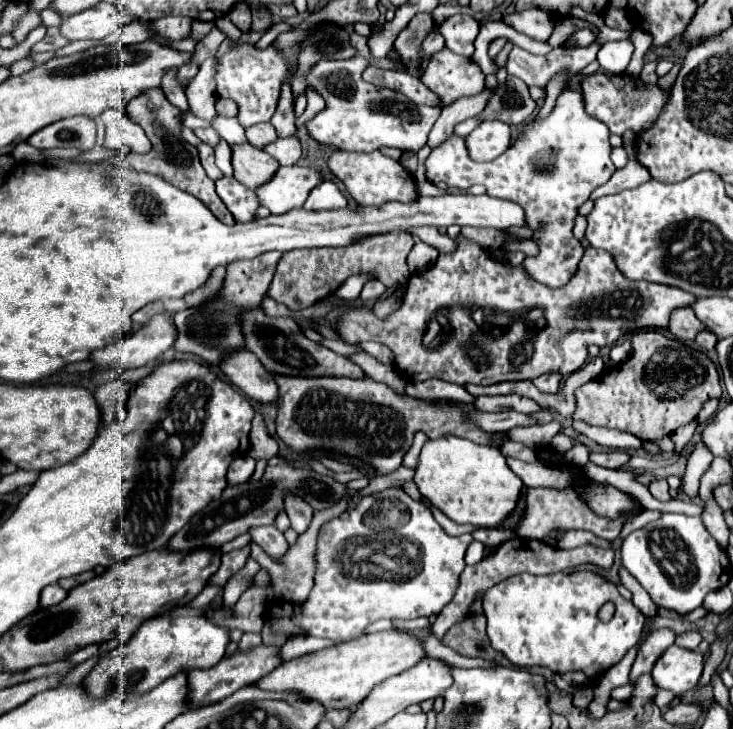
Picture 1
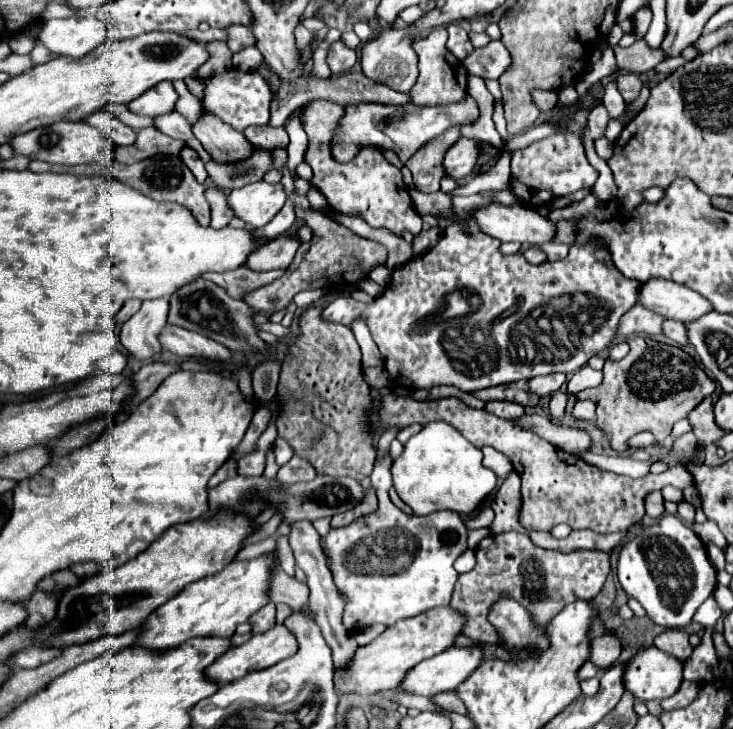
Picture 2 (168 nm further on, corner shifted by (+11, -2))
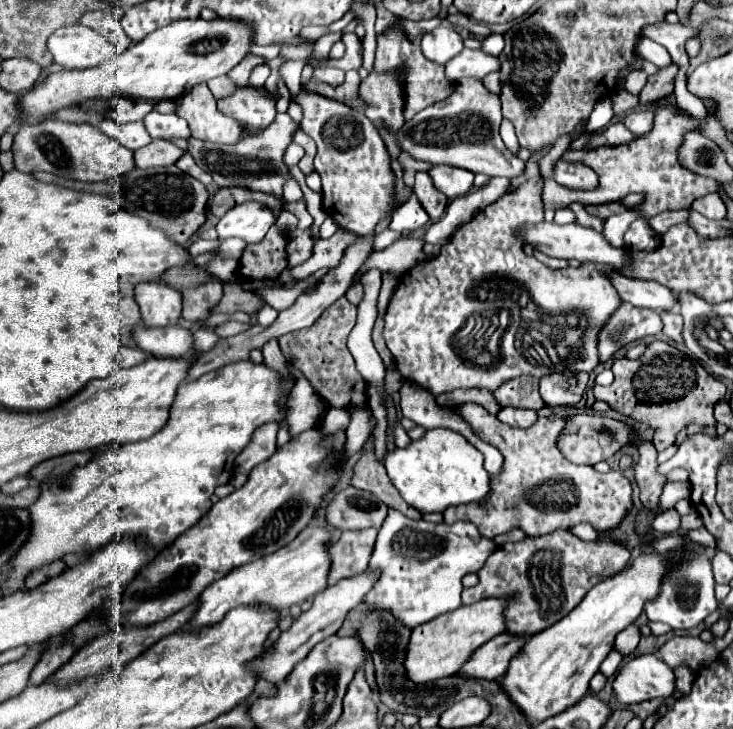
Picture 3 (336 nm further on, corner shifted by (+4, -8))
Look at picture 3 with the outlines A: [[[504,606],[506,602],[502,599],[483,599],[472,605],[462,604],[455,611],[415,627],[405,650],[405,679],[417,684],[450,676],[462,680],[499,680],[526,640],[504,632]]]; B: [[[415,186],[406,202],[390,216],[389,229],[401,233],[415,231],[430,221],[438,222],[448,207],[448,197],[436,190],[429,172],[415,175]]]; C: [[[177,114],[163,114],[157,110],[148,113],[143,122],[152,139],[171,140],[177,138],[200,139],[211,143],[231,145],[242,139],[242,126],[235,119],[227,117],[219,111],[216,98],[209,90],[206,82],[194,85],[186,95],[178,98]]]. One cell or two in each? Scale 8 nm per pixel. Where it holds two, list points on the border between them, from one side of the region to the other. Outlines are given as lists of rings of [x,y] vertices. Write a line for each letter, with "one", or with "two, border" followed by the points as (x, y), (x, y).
A: two, border (503, 632), (495, 634), (481, 644), (454, 672), (454, 675)
B: two, border (412, 192), (421, 206), (431, 220)
C: two, border (177, 114), (186, 122), (192, 137)

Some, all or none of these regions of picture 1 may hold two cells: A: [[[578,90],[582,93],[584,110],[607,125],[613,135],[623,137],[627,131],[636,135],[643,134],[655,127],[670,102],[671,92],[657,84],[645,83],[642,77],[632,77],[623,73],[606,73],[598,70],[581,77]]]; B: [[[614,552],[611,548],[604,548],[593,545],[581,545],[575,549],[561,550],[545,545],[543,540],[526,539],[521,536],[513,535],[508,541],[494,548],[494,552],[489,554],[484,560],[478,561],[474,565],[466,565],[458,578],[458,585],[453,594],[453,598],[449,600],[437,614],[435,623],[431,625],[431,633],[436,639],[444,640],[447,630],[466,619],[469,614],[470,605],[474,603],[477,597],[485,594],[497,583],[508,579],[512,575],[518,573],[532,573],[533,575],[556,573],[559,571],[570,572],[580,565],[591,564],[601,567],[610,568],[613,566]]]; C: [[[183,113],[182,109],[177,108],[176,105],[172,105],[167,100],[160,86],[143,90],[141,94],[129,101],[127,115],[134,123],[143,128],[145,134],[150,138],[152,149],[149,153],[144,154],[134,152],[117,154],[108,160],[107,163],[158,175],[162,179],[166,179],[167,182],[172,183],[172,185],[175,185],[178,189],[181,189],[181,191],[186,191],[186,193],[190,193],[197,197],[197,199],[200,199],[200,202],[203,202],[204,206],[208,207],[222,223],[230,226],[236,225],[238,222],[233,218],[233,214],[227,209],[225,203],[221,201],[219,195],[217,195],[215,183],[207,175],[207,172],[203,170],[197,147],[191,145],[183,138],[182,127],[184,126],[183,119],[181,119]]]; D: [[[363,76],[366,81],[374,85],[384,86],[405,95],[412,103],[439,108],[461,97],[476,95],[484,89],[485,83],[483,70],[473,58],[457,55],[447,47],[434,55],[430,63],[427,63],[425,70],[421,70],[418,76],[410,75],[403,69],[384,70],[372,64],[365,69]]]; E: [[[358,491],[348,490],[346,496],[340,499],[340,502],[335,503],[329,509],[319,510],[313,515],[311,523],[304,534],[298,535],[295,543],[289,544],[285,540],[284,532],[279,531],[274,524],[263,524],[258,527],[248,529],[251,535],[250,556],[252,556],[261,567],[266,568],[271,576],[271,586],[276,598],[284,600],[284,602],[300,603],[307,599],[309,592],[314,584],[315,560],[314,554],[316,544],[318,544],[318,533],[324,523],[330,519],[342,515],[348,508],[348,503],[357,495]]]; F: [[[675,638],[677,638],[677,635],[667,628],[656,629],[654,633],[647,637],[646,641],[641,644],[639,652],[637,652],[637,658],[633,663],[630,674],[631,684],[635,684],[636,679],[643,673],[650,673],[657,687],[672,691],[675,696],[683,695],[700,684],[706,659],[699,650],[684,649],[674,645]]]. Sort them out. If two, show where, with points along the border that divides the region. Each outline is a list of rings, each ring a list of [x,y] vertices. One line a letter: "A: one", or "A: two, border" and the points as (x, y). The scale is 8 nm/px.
A: one
B: one
C: one
D: two, border (419, 75), (420, 79), (440, 98), (442, 105)
E: two, border (251, 540), (268, 555), (276, 558), (290, 544)
F: two, border (673, 644), (658, 657), (650, 672)

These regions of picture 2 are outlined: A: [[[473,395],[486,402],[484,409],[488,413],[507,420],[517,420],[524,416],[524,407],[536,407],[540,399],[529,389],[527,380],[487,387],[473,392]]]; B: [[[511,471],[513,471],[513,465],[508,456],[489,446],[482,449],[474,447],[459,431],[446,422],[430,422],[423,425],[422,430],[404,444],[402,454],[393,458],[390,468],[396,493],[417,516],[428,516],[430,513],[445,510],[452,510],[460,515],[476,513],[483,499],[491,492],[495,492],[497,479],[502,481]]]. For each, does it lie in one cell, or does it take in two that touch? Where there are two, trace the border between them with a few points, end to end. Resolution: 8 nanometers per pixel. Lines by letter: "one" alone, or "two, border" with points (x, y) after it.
A: two, border (486, 403), (489, 400), (504, 399), (520, 402), (525, 406)
B: two, border (481, 449), (482, 462), (497, 478)

